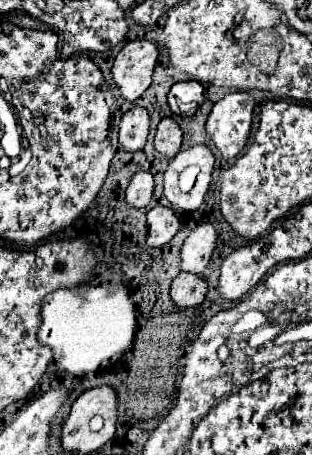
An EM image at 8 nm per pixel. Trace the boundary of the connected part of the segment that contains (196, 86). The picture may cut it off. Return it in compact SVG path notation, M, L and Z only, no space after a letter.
M198 81L174 83L168 93L168 105L174 114L181 115L204 102L204 88Z

